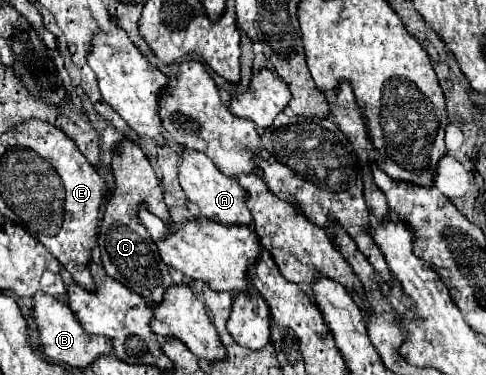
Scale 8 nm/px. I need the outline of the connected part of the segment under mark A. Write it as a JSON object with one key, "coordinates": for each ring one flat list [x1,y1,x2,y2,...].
{"coordinates":[[185,149,183,155,179,155,179,183,187,195,187,199,199,207,203,215,207,215,211,221,223,223,223,225,237,225,237,223,251,223,253,217,245,205,247,191,231,177,225,177,205,153,193,153]]}

